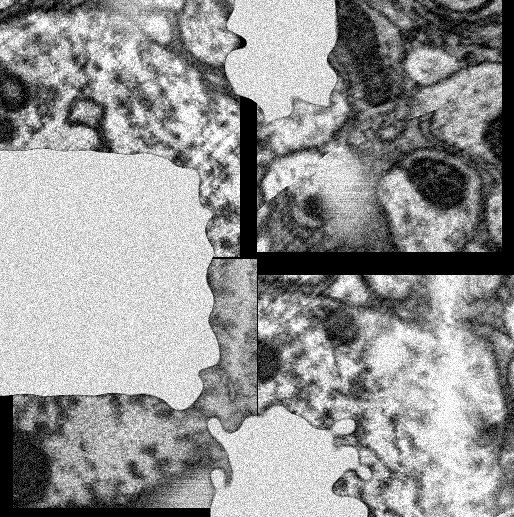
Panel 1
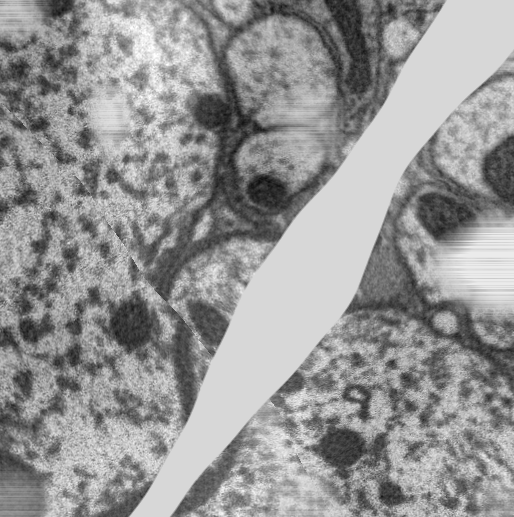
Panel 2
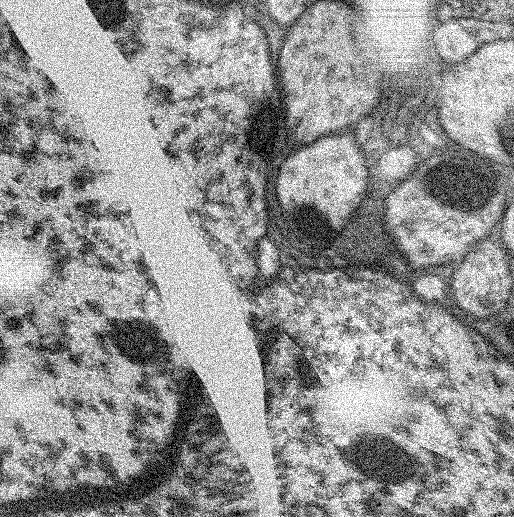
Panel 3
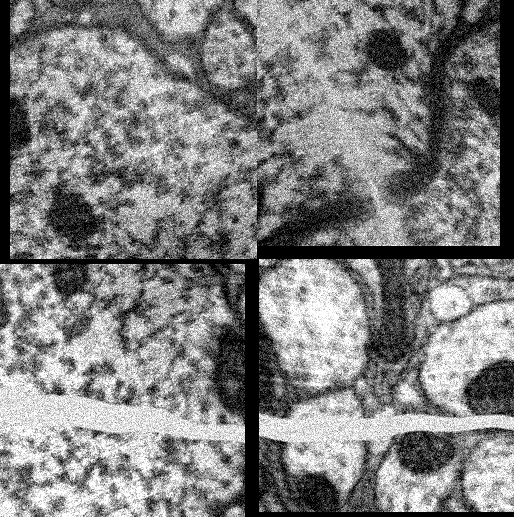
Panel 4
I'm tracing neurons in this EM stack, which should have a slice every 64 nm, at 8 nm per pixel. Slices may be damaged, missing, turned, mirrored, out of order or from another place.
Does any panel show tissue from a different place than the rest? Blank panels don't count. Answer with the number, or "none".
none

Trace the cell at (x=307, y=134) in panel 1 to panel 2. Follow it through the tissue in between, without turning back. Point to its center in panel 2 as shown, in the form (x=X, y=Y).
(x=286, y=74)

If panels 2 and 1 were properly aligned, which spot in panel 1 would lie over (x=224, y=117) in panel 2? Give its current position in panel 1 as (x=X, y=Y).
(x=507, y=435)

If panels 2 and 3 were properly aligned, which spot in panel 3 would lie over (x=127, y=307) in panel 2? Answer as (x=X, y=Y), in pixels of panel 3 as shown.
(x=132, y=328)

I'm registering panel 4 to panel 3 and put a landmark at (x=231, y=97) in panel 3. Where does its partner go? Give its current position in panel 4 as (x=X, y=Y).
(x=186, y=334)

